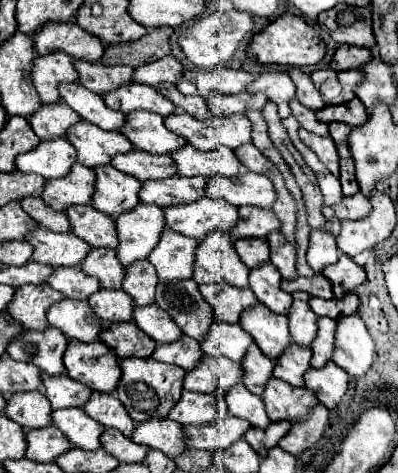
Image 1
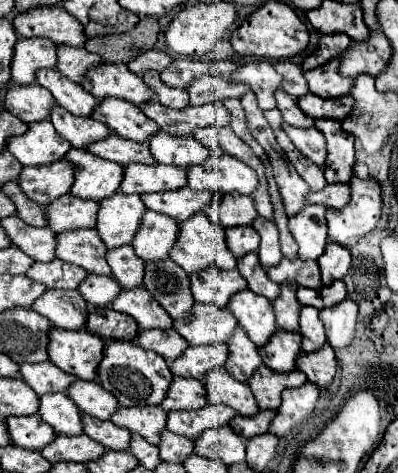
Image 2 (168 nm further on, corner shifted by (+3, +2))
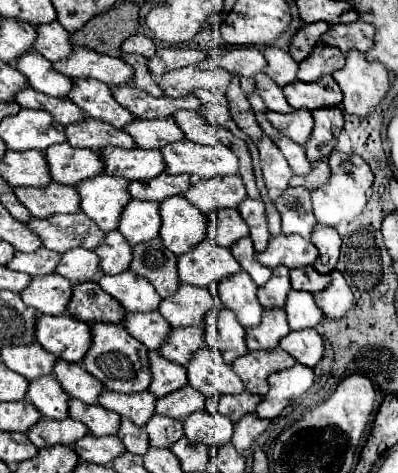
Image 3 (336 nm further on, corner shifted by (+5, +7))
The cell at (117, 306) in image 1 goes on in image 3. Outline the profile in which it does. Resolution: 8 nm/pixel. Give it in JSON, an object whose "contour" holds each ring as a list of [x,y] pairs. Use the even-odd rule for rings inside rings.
{"contour":[[[85,248],[69,250],[61,258],[61,262],[57,266],[57,274],[65,276],[73,284],[97,282],[99,276],[101,276],[101,270],[99,270],[99,264],[97,264],[97,254],[89,252]]]}

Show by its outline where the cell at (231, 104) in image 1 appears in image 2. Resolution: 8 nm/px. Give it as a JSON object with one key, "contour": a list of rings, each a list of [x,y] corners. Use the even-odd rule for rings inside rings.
{"contour":[[[201,75],[191,81],[191,85],[185,89],[189,93],[189,105],[205,105],[215,103],[223,97],[241,97],[249,87],[243,83],[229,83],[211,75]]]}

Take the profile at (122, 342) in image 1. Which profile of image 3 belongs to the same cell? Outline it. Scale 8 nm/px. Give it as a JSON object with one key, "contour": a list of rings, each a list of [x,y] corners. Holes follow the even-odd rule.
{"contour":[[[97,282],[77,284],[73,288],[73,298],[67,308],[73,318],[87,324],[97,322],[121,324],[125,318],[123,306],[117,300],[113,300],[107,292],[103,292]]]}

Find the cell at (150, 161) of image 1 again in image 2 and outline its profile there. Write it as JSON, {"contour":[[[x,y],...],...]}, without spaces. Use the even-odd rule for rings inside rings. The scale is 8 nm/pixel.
{"contour":[[[111,133],[105,139],[93,141],[91,145],[87,145],[87,151],[107,159],[107,161],[115,161],[119,165],[129,165],[129,163],[145,163],[145,165],[155,165],[157,161],[151,157],[147,143],[135,143],[135,141],[127,141],[115,133]]]}

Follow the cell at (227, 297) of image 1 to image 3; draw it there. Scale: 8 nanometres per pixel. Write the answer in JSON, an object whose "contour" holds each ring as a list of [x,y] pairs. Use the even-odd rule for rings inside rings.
{"contour":[[[209,236],[205,242],[197,244],[193,252],[187,252],[179,258],[179,280],[191,286],[209,288],[209,284],[241,272],[239,262],[233,258],[231,250],[213,244]]]}

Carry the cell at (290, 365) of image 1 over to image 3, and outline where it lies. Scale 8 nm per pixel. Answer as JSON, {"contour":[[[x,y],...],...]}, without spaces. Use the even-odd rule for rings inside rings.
{"contour":[[[265,310],[263,320],[257,328],[247,330],[247,348],[249,350],[275,350],[279,340],[291,332],[287,324],[285,310]]]}

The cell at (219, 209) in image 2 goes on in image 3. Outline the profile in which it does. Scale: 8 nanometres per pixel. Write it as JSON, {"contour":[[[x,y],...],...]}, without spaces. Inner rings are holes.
{"contour":[[[215,176],[211,180],[197,180],[185,192],[185,198],[195,204],[203,214],[215,208],[237,208],[247,192],[239,176]]]}

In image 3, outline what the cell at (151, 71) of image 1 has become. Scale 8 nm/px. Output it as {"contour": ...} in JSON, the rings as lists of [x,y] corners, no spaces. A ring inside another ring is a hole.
{"contour":[[[135,34],[123,42],[121,50],[123,50],[123,54],[141,54],[145,58],[153,58],[157,52],[157,46],[151,38],[147,38],[143,34]]]}

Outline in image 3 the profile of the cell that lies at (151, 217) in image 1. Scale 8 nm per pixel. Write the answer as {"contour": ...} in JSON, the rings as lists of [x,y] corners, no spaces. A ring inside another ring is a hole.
{"contour":[[[101,174],[93,180],[85,180],[77,186],[81,196],[81,210],[103,230],[111,232],[119,224],[119,216],[125,204],[131,200],[127,190],[127,180]]]}

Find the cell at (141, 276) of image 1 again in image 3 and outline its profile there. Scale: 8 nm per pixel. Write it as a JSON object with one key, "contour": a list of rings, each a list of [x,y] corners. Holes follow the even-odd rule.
{"contour":[[[111,230],[95,252],[99,256],[99,268],[105,274],[127,272],[129,264],[133,260],[131,246],[125,242],[121,232],[117,232],[117,230]]]}

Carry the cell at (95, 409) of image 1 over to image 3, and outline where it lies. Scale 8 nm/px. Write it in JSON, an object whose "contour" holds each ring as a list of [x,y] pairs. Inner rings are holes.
{"contour":[[[57,360],[53,374],[71,398],[83,400],[85,404],[99,404],[99,396],[103,392],[101,382],[89,376],[81,364],[67,364],[63,360]]]}

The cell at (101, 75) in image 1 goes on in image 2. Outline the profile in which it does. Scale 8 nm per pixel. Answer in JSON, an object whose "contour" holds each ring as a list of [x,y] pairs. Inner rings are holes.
{"contour":[[[57,45],[57,71],[75,83],[83,79],[89,67],[99,63],[101,63],[101,57],[95,57],[95,53],[89,53],[83,47]]]}

